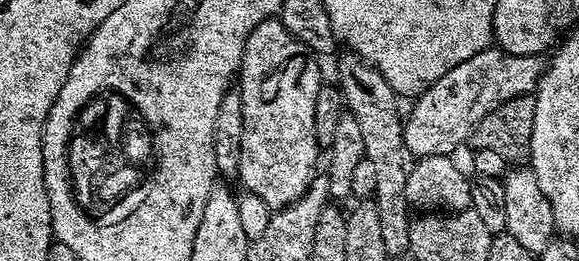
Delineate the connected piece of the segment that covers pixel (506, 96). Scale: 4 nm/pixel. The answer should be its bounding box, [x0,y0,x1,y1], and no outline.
[402,48,542,159]

